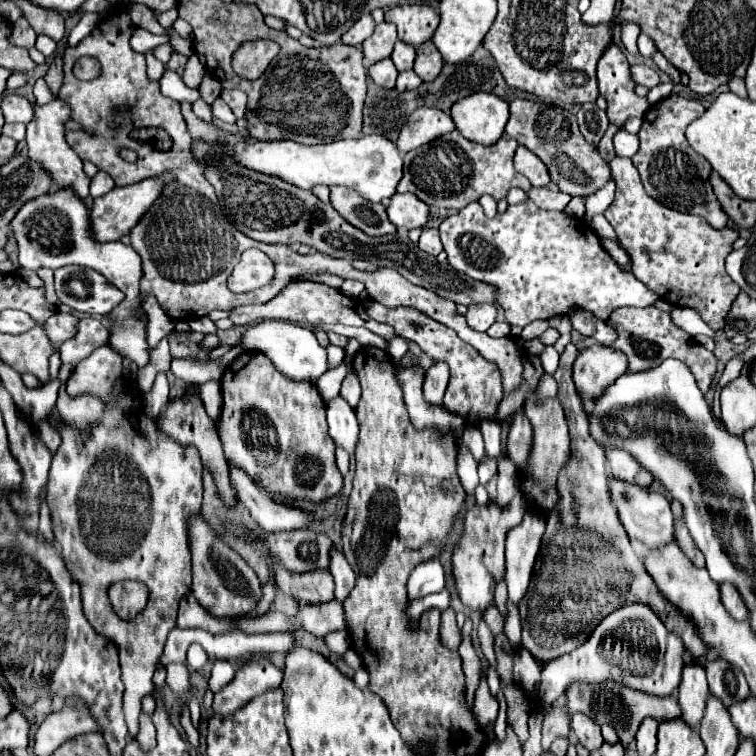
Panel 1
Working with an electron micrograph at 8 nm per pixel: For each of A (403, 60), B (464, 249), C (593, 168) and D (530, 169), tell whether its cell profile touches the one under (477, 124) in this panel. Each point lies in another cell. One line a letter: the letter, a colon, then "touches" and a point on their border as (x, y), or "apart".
A: apart
B: apart
C: touches (508, 118)
D: apart

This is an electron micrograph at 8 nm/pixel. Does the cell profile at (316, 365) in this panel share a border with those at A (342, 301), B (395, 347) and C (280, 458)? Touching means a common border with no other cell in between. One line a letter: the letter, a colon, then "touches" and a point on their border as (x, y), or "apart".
A: touches (290, 321)
B: apart
C: touches (277, 368)

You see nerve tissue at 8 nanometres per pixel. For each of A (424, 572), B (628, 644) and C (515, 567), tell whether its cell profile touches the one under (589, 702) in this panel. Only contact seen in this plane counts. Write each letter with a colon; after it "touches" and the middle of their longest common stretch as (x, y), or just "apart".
A: apart
B: touches (605, 682)
C: apart

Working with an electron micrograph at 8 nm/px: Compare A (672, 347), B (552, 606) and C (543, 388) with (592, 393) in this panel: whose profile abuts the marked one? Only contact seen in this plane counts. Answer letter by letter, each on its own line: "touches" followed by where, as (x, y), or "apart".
A: touches (622, 354)
B: touches (575, 386)
C: apart

